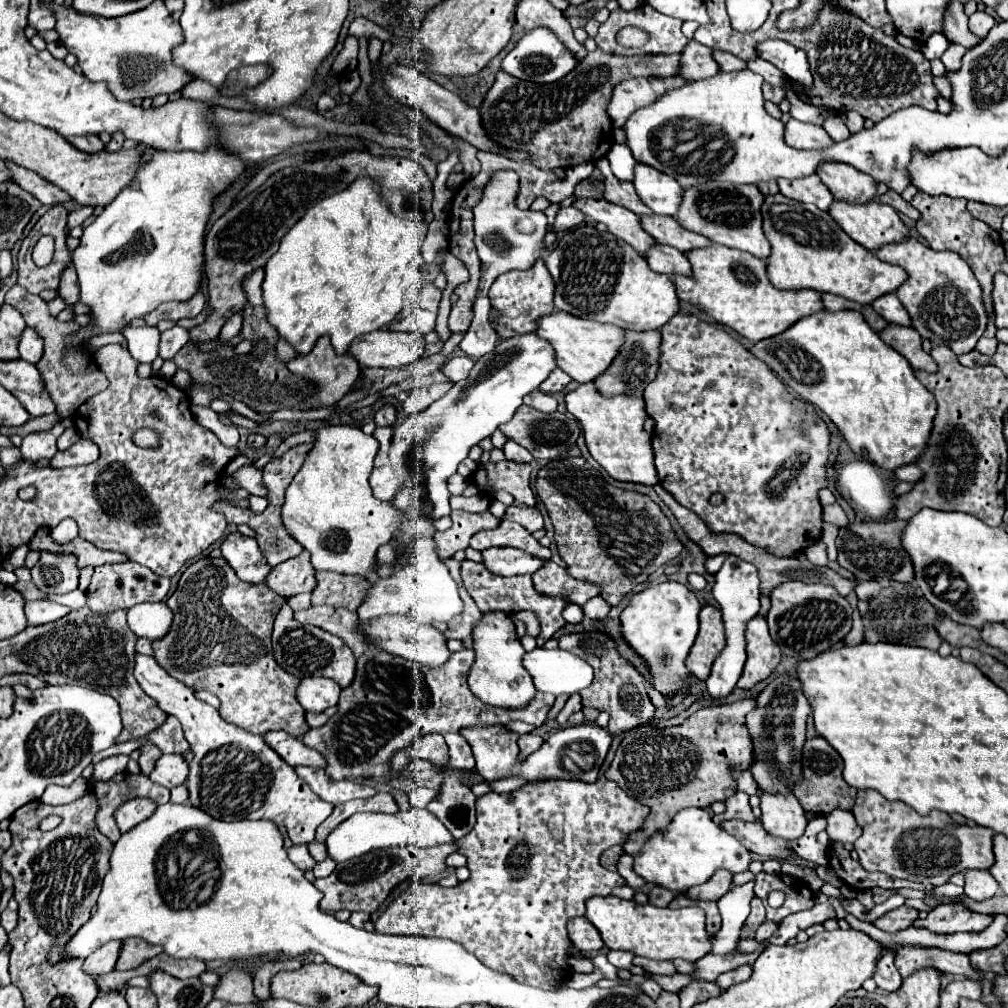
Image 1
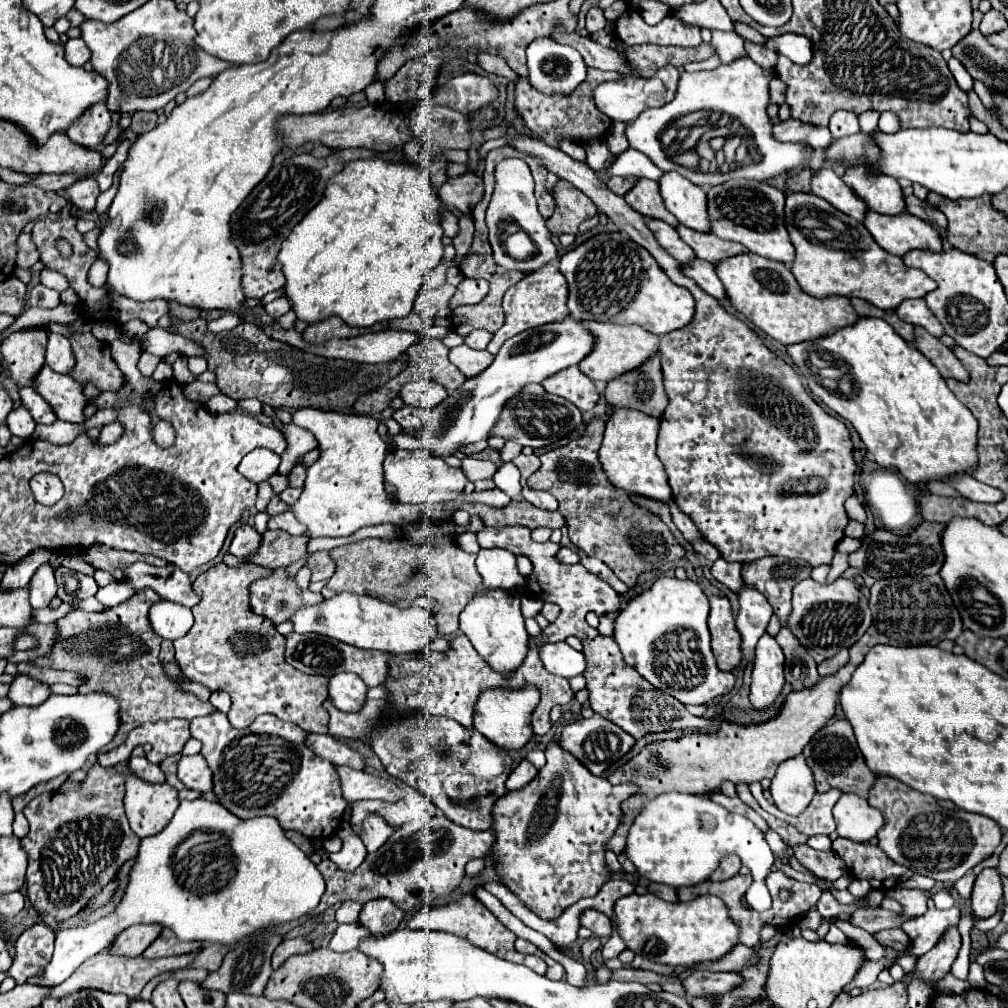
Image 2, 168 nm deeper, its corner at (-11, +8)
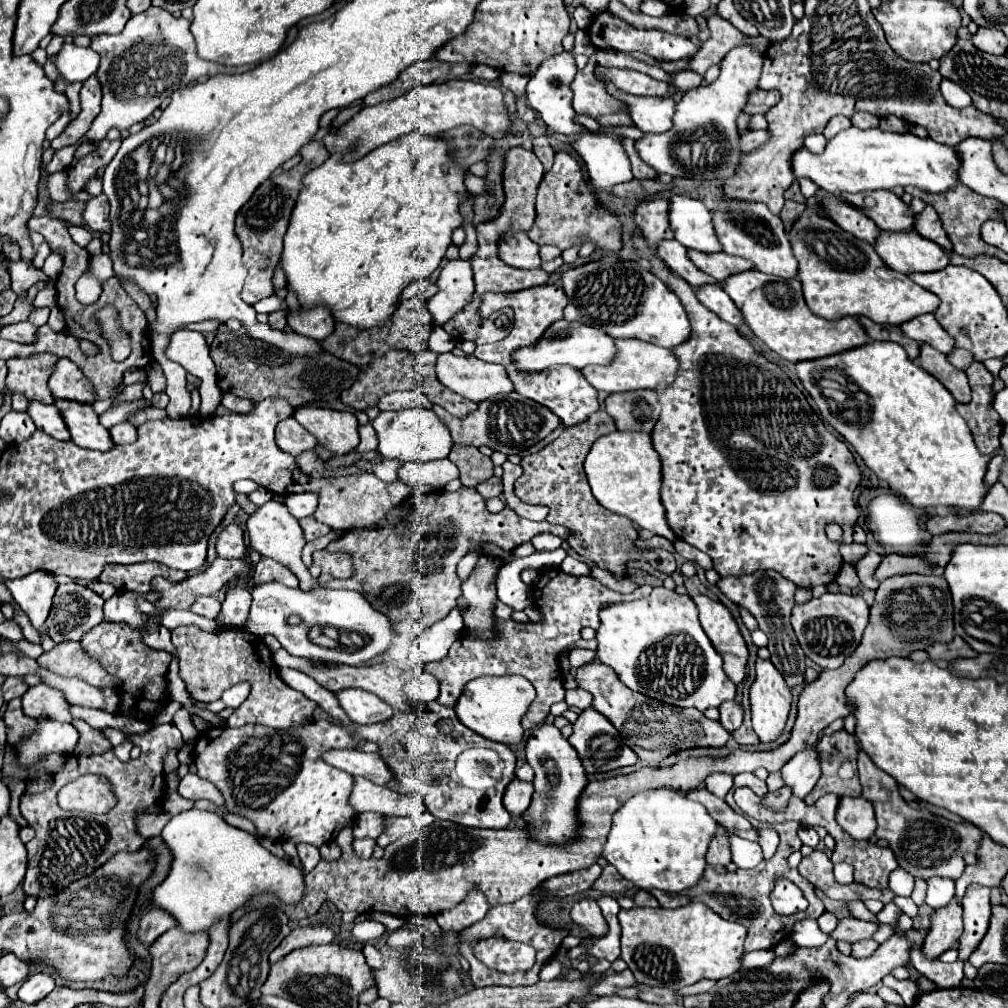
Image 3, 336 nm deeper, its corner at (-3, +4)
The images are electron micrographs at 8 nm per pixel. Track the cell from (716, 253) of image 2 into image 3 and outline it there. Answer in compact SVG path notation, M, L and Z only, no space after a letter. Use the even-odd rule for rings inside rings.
M688 249L688 257L692 259L692 263L700 271L714 277L716 281L724 281L724 277L730 277L732 273L752 269L752 261L738 257L738 255L728 255L724 251L720 251L720 253L700 253L696 249Z

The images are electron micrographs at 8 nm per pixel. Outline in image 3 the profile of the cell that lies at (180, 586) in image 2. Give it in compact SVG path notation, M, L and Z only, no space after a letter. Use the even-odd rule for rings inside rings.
M202 595L202 597L196 597L196 601L190 605L190 611L214 619L214 617L218 615L218 611L220 611L220 605L222 605L222 603L220 603L216 597L206 597L206 595Z

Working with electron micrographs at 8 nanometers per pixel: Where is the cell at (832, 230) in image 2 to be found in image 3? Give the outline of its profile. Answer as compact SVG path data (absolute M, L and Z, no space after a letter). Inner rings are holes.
M808 199L808 207L792 223L788 239L800 263L798 279L802 283L804 299L812 313L820 317L836 319L842 315L866 315L876 323L900 325L920 313L932 313L940 303L928 289L884 265L874 251L874 245L856 239L832 219L822 217L812 199Z

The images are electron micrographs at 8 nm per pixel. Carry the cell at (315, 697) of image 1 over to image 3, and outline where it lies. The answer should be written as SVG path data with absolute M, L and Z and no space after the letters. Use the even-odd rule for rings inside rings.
M352 687L352 689L340 689L334 693L338 705L344 709L344 713L358 725L378 723L392 717L392 709L376 695Z

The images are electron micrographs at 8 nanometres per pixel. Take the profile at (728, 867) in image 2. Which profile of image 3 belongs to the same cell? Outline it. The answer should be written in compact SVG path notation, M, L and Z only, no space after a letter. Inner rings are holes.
M720 829L720 833L712 839L712 845L710 845L708 855L706 855L706 863L712 867L716 867L716 865L726 867L730 863L730 845L728 845L728 839L724 835L724 829Z

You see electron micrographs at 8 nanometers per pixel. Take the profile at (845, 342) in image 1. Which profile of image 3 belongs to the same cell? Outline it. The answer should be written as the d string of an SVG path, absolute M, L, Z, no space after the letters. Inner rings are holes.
M868 341L860 347L848 349L844 353L800 361L796 363L796 373L804 389L814 399L822 419L830 423L864 459L864 463L878 475L880 481L886 481L888 487L904 497L916 507L946 505L946 507L964 507L976 511L984 499L984 475L988 469L990 455L980 455L966 421L956 413L956 401L950 391L922 367L912 363L906 351L892 341ZM848 385L858 385L868 395L868 419L860 423L850 423L842 417L842 403L850 399Z

